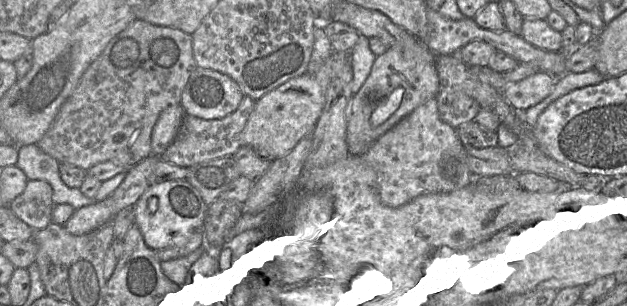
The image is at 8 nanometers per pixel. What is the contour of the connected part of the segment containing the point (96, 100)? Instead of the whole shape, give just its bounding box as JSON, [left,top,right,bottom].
[36,19,196,172]

